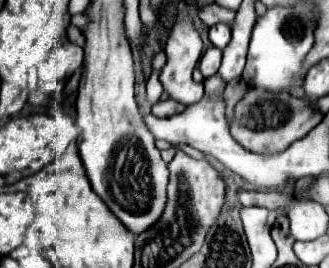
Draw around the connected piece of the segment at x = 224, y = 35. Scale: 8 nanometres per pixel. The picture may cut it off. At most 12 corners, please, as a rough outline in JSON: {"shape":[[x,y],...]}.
{"shape":[[229,24],[209,28],[209,40],[225,48],[231,40]]}

